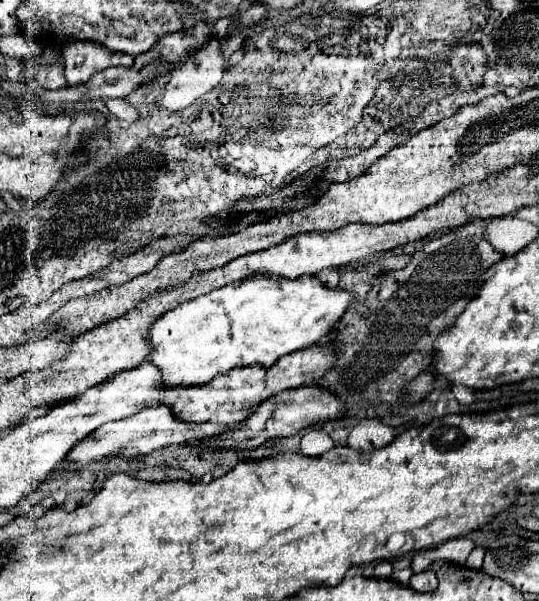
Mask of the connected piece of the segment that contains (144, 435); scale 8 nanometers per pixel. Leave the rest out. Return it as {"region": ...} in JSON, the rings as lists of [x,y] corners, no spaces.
{"region":[[[147,407],[127,419],[119,419],[119,421],[111,421],[105,423],[103,427],[99,427],[97,431],[93,431],[87,439],[83,439],[81,443],[77,443],[69,455],[67,455],[67,463],[69,469],[81,469],[93,461],[103,459],[109,453],[117,453],[121,449],[133,447],[139,453],[151,453],[155,449],[161,447],[169,447],[175,443],[191,443],[193,439],[207,439],[211,435],[219,435],[223,433],[223,425],[215,425],[215,423],[187,423],[183,419],[177,419],[177,415],[171,411],[171,407]]]}

